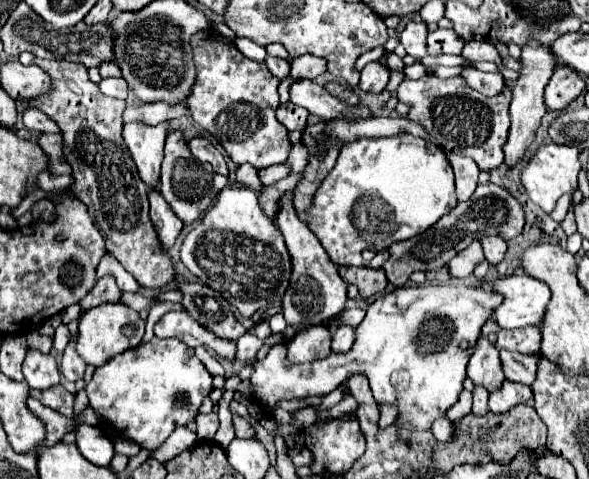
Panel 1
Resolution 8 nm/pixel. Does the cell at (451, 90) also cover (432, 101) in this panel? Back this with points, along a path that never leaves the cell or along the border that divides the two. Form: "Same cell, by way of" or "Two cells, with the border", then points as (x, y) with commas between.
Same cell, by way of (431, 96)

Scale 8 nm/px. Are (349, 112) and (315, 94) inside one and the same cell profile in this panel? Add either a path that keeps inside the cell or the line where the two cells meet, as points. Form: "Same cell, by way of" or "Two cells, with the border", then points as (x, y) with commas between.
Same cell, by way of (329, 110)

